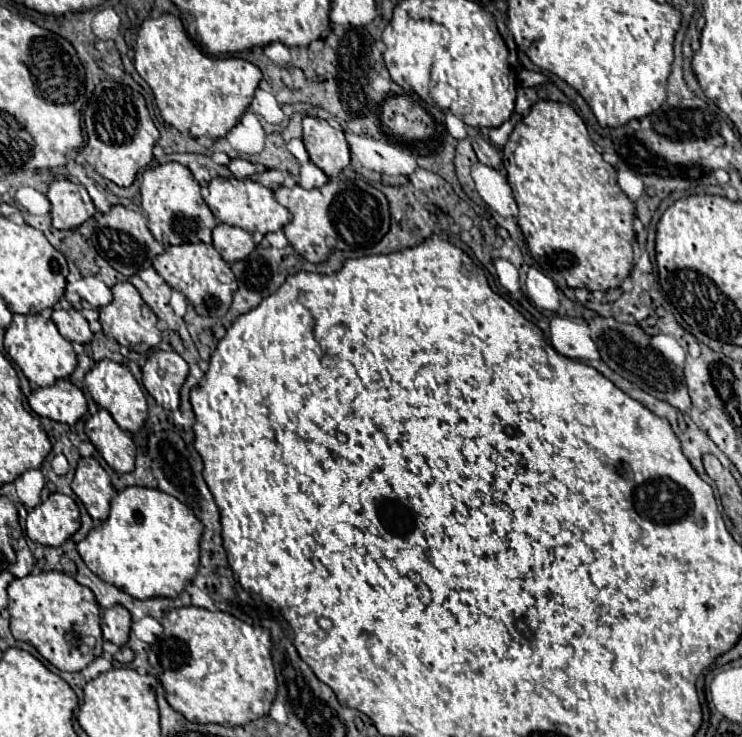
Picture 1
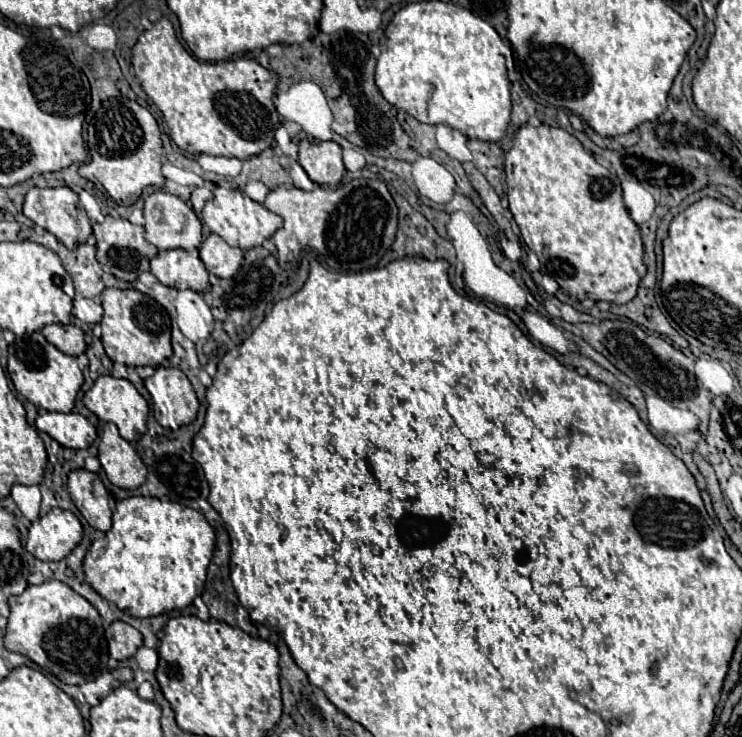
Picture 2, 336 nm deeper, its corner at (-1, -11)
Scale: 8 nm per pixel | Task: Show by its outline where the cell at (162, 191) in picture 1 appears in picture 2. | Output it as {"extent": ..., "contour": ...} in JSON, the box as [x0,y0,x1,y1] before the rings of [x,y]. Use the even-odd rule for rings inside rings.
{"extent":[144,191,202,249],"contour":[[[156,191],[146,197],[144,203],[144,219],[146,219],[146,239],[162,249],[198,249],[202,243],[202,223],[198,221],[196,213],[182,201],[176,199],[176,195],[168,195],[162,191]]]}

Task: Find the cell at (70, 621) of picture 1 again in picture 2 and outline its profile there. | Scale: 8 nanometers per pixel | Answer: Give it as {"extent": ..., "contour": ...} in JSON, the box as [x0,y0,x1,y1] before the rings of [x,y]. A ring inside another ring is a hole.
{"extent":[4,581,108,685],"contour":[[[44,581],[42,585],[28,585],[22,595],[8,599],[10,617],[4,633],[4,647],[8,651],[20,653],[32,659],[50,675],[56,675],[62,683],[82,685],[86,681],[94,681],[102,671],[108,669],[108,643],[102,629],[100,613],[76,591],[72,591],[66,583],[60,581]]]}

